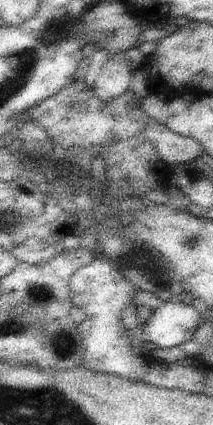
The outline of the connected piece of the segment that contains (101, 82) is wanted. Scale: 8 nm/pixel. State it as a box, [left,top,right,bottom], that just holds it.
[93,52,132,102]

